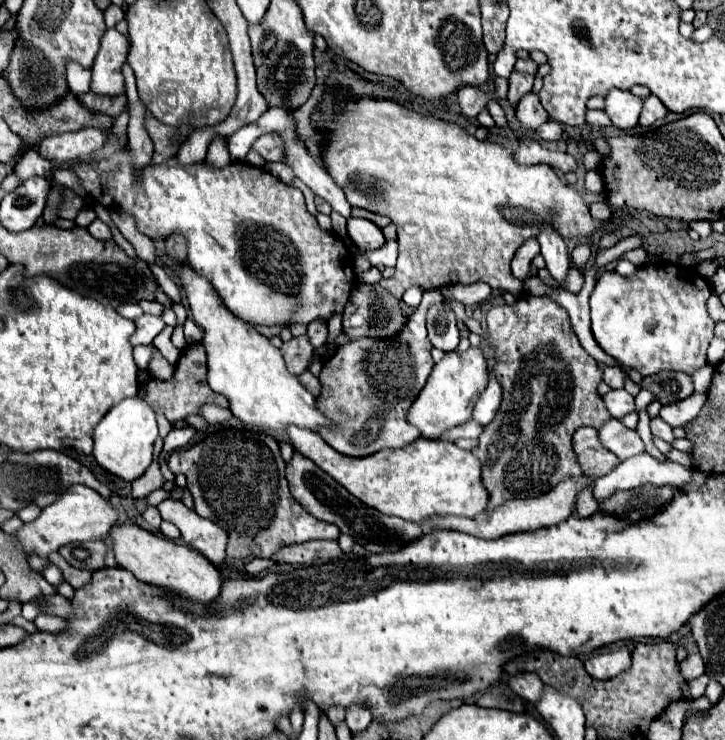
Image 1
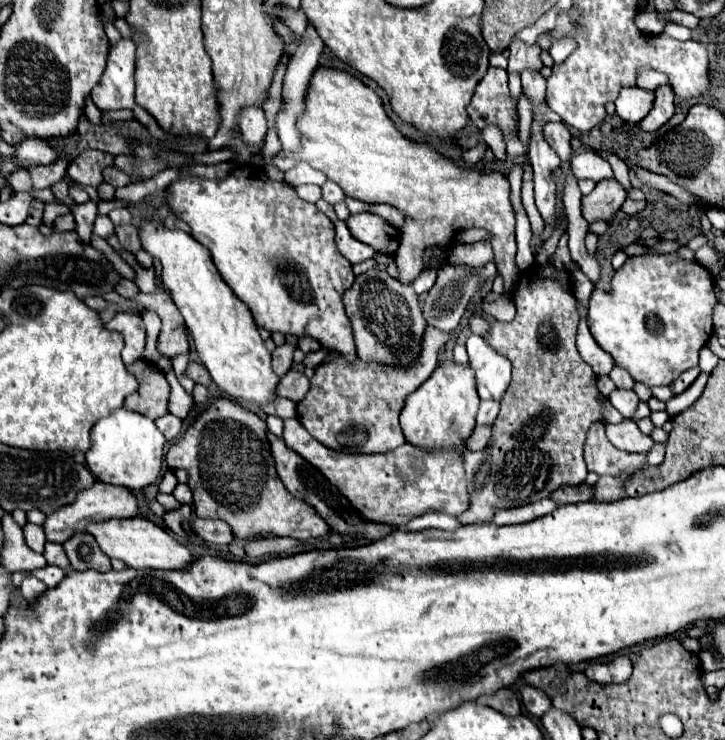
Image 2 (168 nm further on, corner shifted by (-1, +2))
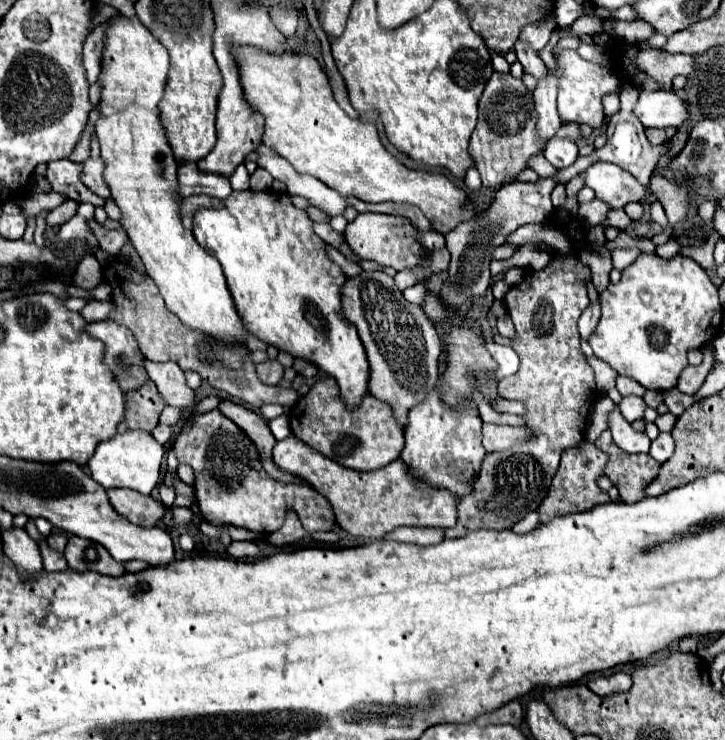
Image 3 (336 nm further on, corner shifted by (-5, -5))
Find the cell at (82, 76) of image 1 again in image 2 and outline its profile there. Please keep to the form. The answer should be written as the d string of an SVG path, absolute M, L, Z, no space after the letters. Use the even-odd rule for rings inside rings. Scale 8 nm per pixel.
M90 96L86 98L84 113L93 124L99 124L101 122L102 112L93 103Z

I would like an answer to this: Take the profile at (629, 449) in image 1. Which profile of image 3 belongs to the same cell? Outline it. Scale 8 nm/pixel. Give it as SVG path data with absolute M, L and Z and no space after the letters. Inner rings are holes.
M614 405L614 411L610 411L610 415L608 415L608 427L620 449L624 449L628 453L648 453L648 449L650 449L648 435L634 431L632 425L628 425L628 421L620 415L618 405Z

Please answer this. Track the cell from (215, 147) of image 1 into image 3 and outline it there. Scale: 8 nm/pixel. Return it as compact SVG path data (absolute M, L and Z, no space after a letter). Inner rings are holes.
M84 255L84 259L78 263L78 269L76 269L76 281L72 279L72 283L80 289L90 291L100 281L102 281L102 265L96 261L94 255Z

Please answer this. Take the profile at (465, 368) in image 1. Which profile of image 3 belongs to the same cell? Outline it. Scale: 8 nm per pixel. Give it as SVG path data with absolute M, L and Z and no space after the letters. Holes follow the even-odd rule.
M434 389L420 405L416 405L416 409L410 411L404 437L406 445L400 459L408 465L414 479L426 481L432 487L444 487L456 499L472 493L476 475L480 473L480 463L486 457L482 447L482 419L472 403L448 409L442 403L440 393Z

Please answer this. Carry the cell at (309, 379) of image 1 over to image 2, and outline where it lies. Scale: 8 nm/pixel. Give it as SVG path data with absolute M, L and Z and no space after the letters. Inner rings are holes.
M290 370L286 376L282 376L278 384L278 396L290 398L294 402L300 402L310 388L310 380L300 370Z

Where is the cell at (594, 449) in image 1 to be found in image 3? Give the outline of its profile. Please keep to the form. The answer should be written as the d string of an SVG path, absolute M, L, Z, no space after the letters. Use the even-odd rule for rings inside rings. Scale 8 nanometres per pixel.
M608 429L602 431L602 435L596 439L596 447L606 451L610 457L610 461L606 465L606 475L620 491L620 499L624 503L636 503L636 501L644 499L646 497L644 487L648 487L648 483L652 483L652 479L656 479L660 463L656 459L652 459L652 469L650 469L648 453L632 455L632 453L622 451L614 443Z

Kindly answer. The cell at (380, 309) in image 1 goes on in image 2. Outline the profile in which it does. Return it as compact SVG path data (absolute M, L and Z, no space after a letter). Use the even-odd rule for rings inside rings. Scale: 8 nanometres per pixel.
M368 270L352 288L344 292L346 314L352 322L354 342L360 360L372 360L378 364L412 364L420 354L420 338L424 334L426 320L418 306L418 296L412 286L400 284L384 270Z

